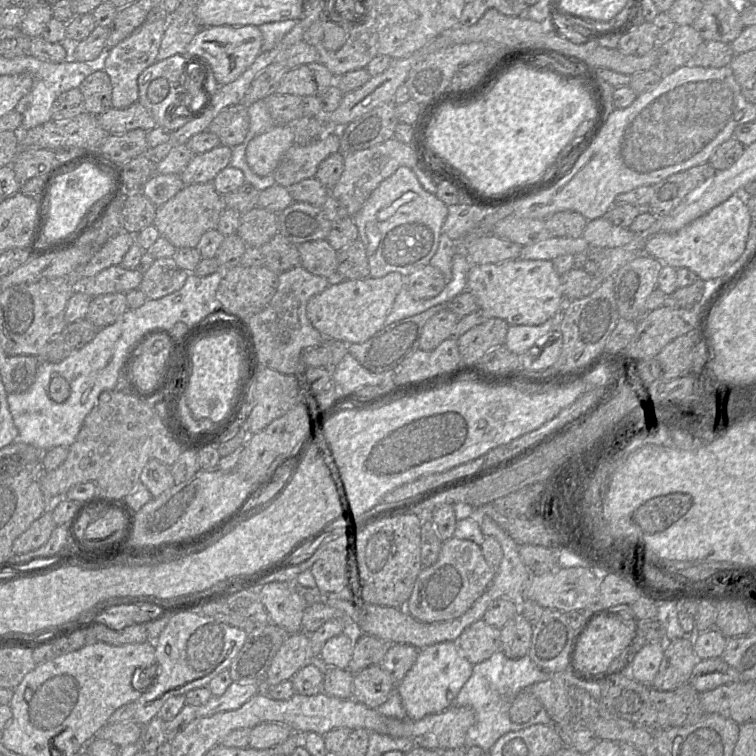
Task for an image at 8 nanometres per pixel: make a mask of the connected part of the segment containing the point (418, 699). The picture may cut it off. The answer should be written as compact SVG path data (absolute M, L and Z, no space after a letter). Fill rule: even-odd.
M443 641L419 649L415 663L395 689L401 698L406 717L416 721L451 707L472 671L473 664L462 655L457 641Z

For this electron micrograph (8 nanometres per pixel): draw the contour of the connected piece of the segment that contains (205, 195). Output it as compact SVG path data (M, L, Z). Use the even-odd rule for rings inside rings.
M212 183L185 185L173 198L156 207L153 225L160 236L166 238L177 249L196 248L205 232L216 229L225 208L223 196L215 190Z

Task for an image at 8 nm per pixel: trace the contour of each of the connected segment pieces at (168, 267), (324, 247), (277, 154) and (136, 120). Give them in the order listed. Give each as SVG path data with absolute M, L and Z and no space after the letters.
M174 257L158 258L143 274L139 289L149 300L156 300L180 290L188 276Z
M327 239L305 242L298 246L298 250L301 256L301 266L309 272L325 278L337 273L338 251Z
M274 125L269 131L253 138L246 148L246 161L250 169L258 176L273 175L280 160L294 144L292 125Z
M139 101L122 109L111 107L98 116L98 123L108 135L124 134L135 129L150 131L157 126L151 112Z

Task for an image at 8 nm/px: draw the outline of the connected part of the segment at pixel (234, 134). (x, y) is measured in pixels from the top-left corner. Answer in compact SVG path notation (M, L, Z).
M237 104L223 109L212 120L208 130L218 136L221 145L234 148L244 141L249 127L248 107Z

